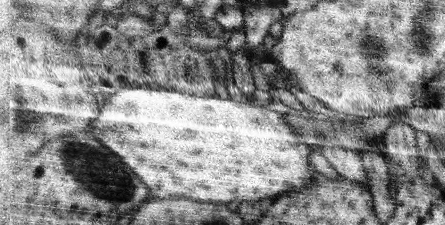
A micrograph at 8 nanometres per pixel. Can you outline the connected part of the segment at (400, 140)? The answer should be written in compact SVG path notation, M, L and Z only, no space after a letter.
M405 123L393 125L387 133L387 158L389 162L403 165L405 177L410 177L411 182L417 180L419 169L422 169L422 158L417 149L417 129Z

